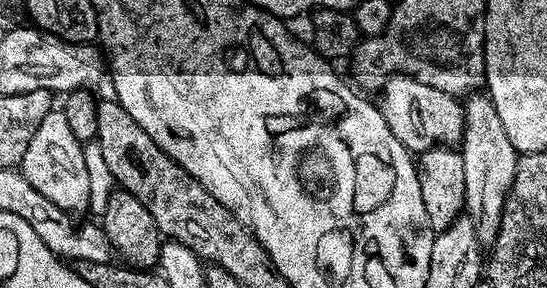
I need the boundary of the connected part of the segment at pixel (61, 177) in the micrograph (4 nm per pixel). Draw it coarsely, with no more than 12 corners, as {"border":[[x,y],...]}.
{"border":[[63,111],[42,119],[22,172],[69,215],[90,199],[84,145]]}

